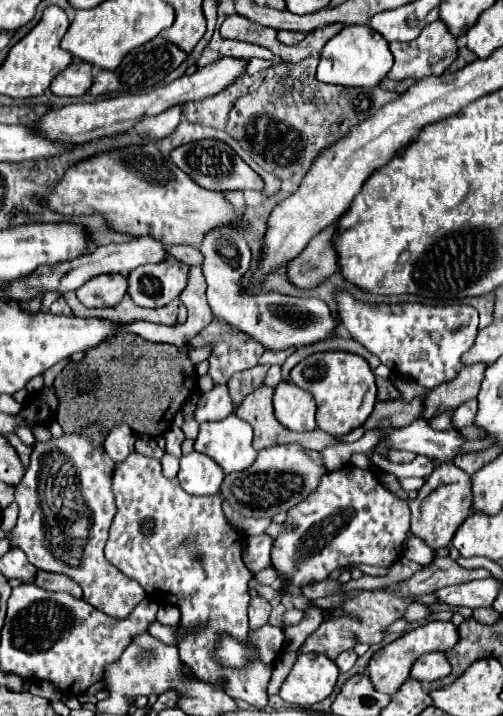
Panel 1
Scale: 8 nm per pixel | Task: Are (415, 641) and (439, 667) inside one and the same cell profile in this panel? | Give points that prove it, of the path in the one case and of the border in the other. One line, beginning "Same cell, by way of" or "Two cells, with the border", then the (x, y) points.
Two cells, with the border (409, 677), (414, 662), (416, 662), (416, 660), (420, 658), (420, 656), (423, 656), (428, 652), (445, 652)

